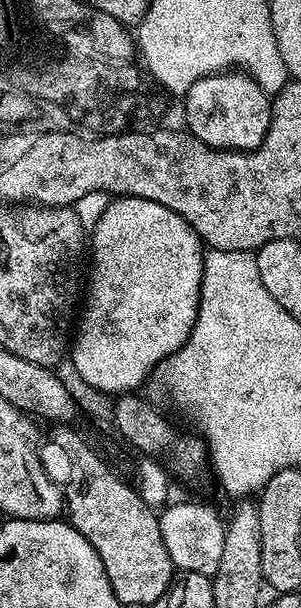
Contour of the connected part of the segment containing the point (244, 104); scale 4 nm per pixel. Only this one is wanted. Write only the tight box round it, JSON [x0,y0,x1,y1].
[183,71,273,153]

